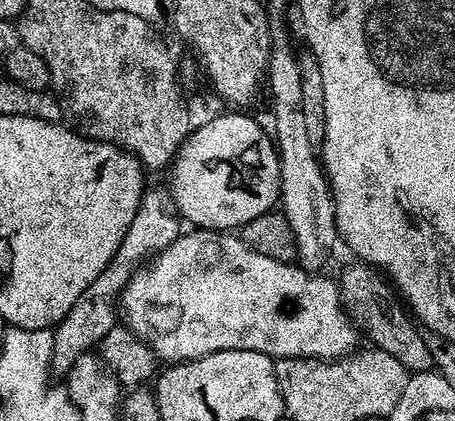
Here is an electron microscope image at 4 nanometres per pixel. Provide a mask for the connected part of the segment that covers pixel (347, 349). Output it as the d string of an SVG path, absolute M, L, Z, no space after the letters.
M193 228L191 232L181 232L180 236L174 239L174 243L170 243L170 247L166 247L161 253L156 254L147 263L141 265L136 270L135 275L128 280L127 287L120 292L118 309L128 329L134 331L134 335L138 335L138 339L145 341L161 362L197 361L199 357L205 357L218 351L230 351L231 349L258 351L273 359L278 357L315 357L321 361L331 361L349 356L357 348L357 326L354 324L350 314L344 310L344 304L340 302L339 284L333 278L331 281L328 277L320 277L324 275L317 275L315 272L302 269L296 263L270 259L270 255L262 255L258 251L254 251L244 242L243 236L232 231Z

